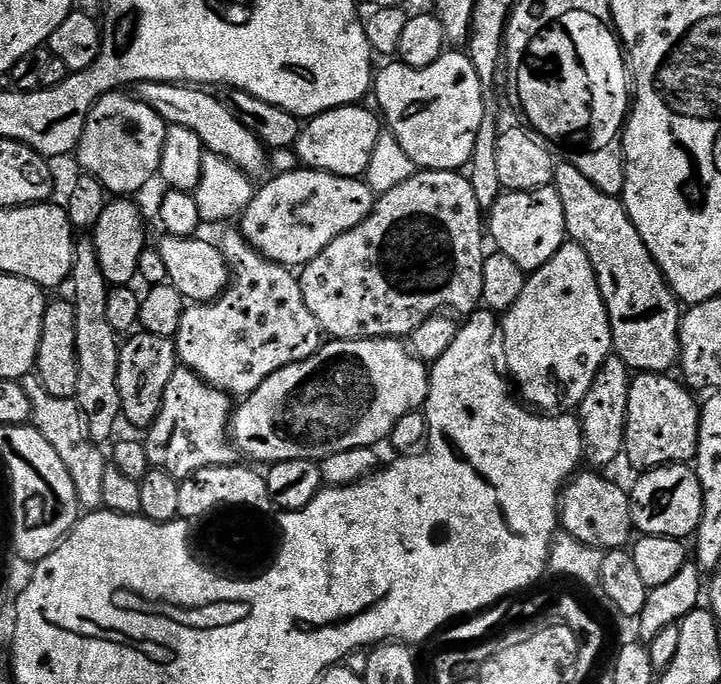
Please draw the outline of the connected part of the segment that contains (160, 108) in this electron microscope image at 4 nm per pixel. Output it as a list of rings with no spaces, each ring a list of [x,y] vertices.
[[[142,82],[135,85],[134,95],[137,100],[150,106],[164,119],[164,123],[169,126],[186,126],[186,130],[194,130],[198,138],[205,146],[205,149],[213,156],[226,158],[234,166],[238,166],[247,176],[259,178],[268,168],[269,149],[264,147],[264,143],[230,110],[226,110],[223,99],[218,95],[211,96],[211,91],[200,86],[191,84],[163,84],[162,82]]]

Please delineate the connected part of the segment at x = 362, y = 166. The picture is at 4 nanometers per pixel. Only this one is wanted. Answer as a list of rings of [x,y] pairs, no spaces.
[[[347,104],[345,108],[335,108],[311,117],[301,127],[294,149],[295,155],[300,155],[299,163],[303,167],[317,168],[319,172],[329,172],[335,176],[363,177],[370,166],[370,154],[374,154],[374,146],[378,146],[382,131],[381,117],[364,107]]]

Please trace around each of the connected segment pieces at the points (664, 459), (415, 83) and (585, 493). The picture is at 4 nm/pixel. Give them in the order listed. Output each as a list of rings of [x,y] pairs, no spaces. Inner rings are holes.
[[[641,372],[633,375],[630,386],[628,417],[624,427],[623,455],[634,467],[646,473],[667,464],[695,461],[700,437],[701,405],[675,375],[663,372]]]
[[[445,51],[443,56],[425,68],[411,68],[399,62],[388,62],[374,76],[374,97],[380,103],[383,123],[387,131],[398,138],[398,146],[406,150],[417,169],[430,172],[454,172],[464,170],[472,163],[474,146],[478,142],[478,126],[482,126],[483,90],[474,62],[463,51]]]
[[[596,470],[577,471],[564,485],[560,498],[560,522],[567,535],[578,538],[591,548],[609,552],[615,548],[628,548],[634,540],[632,497],[627,487],[607,480]]]

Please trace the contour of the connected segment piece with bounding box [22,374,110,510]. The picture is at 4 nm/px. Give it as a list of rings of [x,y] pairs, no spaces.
[[[29,374],[24,377],[22,383],[26,394],[30,394],[31,423],[40,431],[42,438],[46,438],[50,446],[54,446],[54,451],[57,452],[58,458],[62,458],[66,470],[70,470],[70,479],[74,482],[74,490],[78,490],[81,509],[103,509],[102,478],[110,466],[110,460],[105,449],[90,438],[79,404],[75,399],[54,398],[54,394],[50,394],[50,390],[46,390],[46,386],[40,381],[39,375]]]

